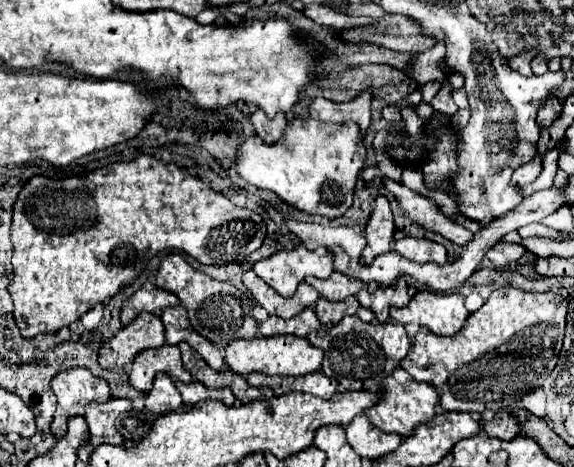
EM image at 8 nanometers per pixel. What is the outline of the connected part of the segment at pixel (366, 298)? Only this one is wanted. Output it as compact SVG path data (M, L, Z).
M405 276L398 277L394 286L380 286L374 294L370 294L367 290L361 290L357 294L359 304L364 308L372 308L378 322L386 322L388 308L406 307L410 299Z

